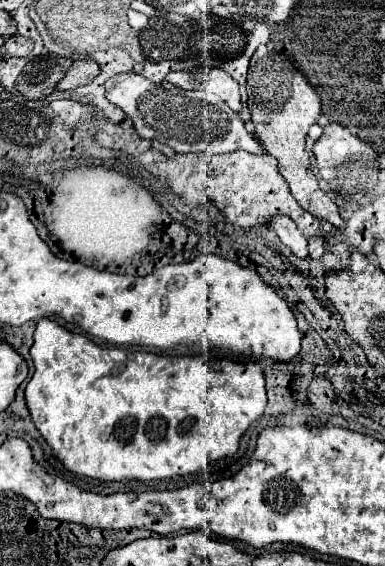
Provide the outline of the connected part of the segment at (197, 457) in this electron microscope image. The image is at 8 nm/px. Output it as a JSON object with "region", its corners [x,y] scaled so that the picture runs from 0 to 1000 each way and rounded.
{"region":[[[122,560],[101,564],[86,595],[81,634],[91,659],[65,687],[70,723],[158,822],[205,843],[252,850],[403,850],[532,832],[548,814],[610,804],[631,765],[694,719],[683,655],[662,641],[626,645],[579,634],[558,652],[543,631],[522,625],[434,631],[262,613]]]}

